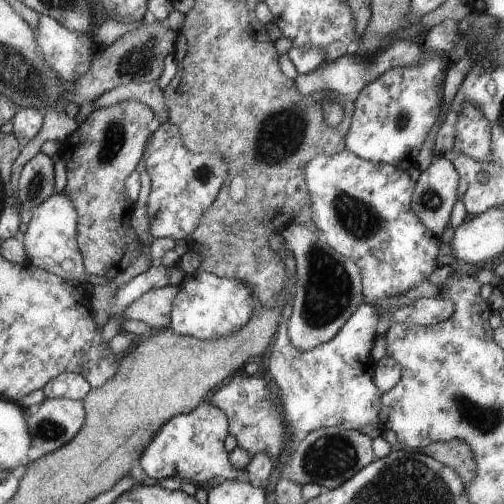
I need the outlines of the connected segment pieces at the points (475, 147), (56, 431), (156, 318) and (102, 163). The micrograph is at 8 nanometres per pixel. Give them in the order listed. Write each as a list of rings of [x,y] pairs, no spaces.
[[[485,116],[478,122],[462,120],[458,122],[456,148],[473,159],[486,160],[490,156],[491,124]]]
[[[44,399],[27,419],[28,426],[34,431],[32,455],[41,457],[62,448],[85,422],[86,408],[80,399]]]
[[[168,284],[145,292],[123,310],[124,316],[127,319],[145,320],[153,325],[168,324],[179,292],[180,284]]]
[[[136,100],[122,101],[103,106],[95,109],[82,124],[79,124],[79,127],[73,132],[73,135],[69,136],[68,140],[65,140],[59,148],[58,155],[62,158],[67,168],[67,183],[65,188],[71,194],[71,198],[75,199],[75,205],[79,216],[76,238],[88,275],[111,279],[130,266],[130,264],[138,258],[139,252],[141,251],[141,242],[138,240],[134,228],[130,226],[130,220],[126,220],[134,210],[134,203],[133,208],[130,208],[130,202],[128,202],[128,198],[126,198],[126,194],[124,194],[124,182],[126,182],[126,178],[136,170],[136,166],[138,166],[138,162],[140,162],[140,156],[142,156],[142,152],[144,152],[144,144],[148,142],[148,134],[150,134],[148,124],[150,124],[152,118],[154,118],[154,111],[149,106],[146,106],[144,103],[139,103]]]

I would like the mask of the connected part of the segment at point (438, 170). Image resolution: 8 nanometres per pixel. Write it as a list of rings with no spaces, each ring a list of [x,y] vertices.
[[[434,157],[426,170],[415,172],[411,209],[419,215],[428,230],[441,236],[450,224],[450,214],[456,200],[458,173],[451,159]]]

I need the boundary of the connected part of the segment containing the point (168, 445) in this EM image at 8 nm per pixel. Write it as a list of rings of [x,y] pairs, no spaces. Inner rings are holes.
[[[201,402],[196,410],[178,415],[165,422],[151,444],[144,450],[139,465],[147,474],[149,482],[161,479],[176,479],[202,485],[212,478],[236,479],[252,482],[254,478],[247,471],[232,464],[230,453],[225,449],[224,441],[230,436],[230,422],[223,410],[209,402]]]

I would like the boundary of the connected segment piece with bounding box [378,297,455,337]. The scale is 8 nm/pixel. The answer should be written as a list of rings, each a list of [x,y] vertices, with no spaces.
[[[422,297],[403,308],[383,311],[378,324],[378,334],[380,337],[386,334],[396,321],[408,326],[427,327],[448,320],[454,312],[455,302],[448,297],[437,299]]]

